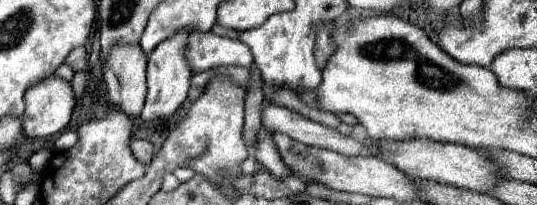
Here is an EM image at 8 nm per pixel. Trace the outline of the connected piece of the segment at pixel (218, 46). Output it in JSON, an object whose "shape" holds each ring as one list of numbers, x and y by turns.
{"shape":[[190,32,186,46,186,60,192,74,218,66,246,66,252,64,252,52,240,40,216,36,214,32]]}

